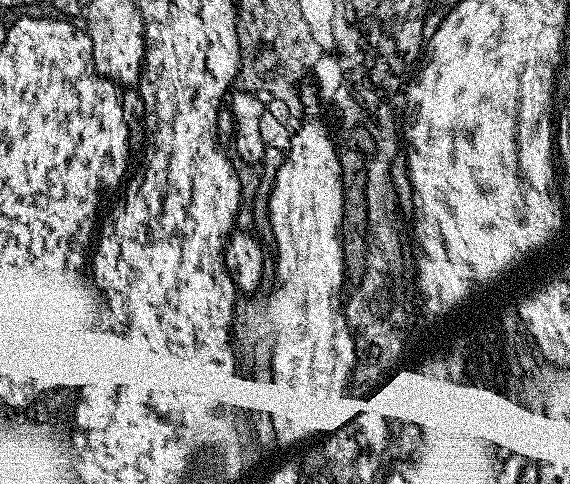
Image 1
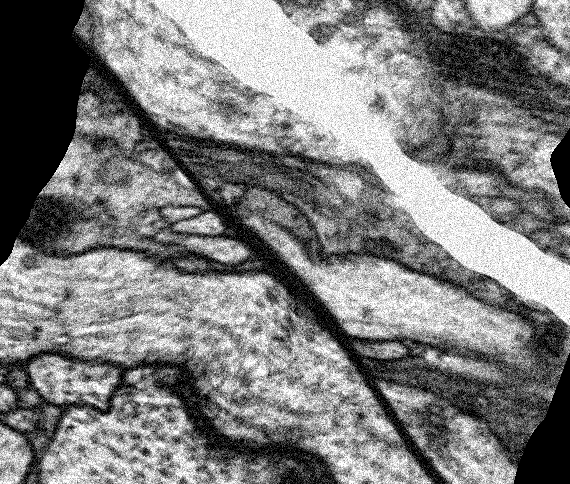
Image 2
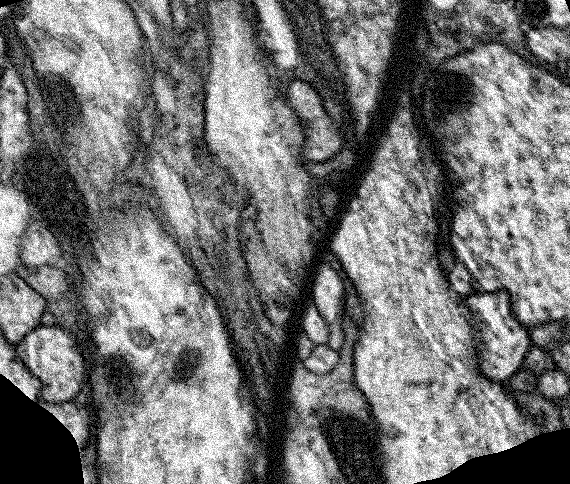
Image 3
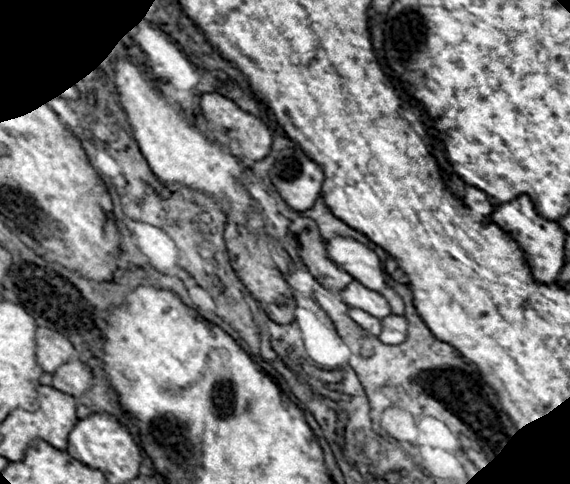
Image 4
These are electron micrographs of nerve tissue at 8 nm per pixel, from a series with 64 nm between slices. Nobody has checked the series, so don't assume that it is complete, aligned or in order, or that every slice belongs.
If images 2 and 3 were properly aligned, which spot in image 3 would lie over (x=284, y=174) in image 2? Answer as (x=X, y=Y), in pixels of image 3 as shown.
(x=227, y=283)

